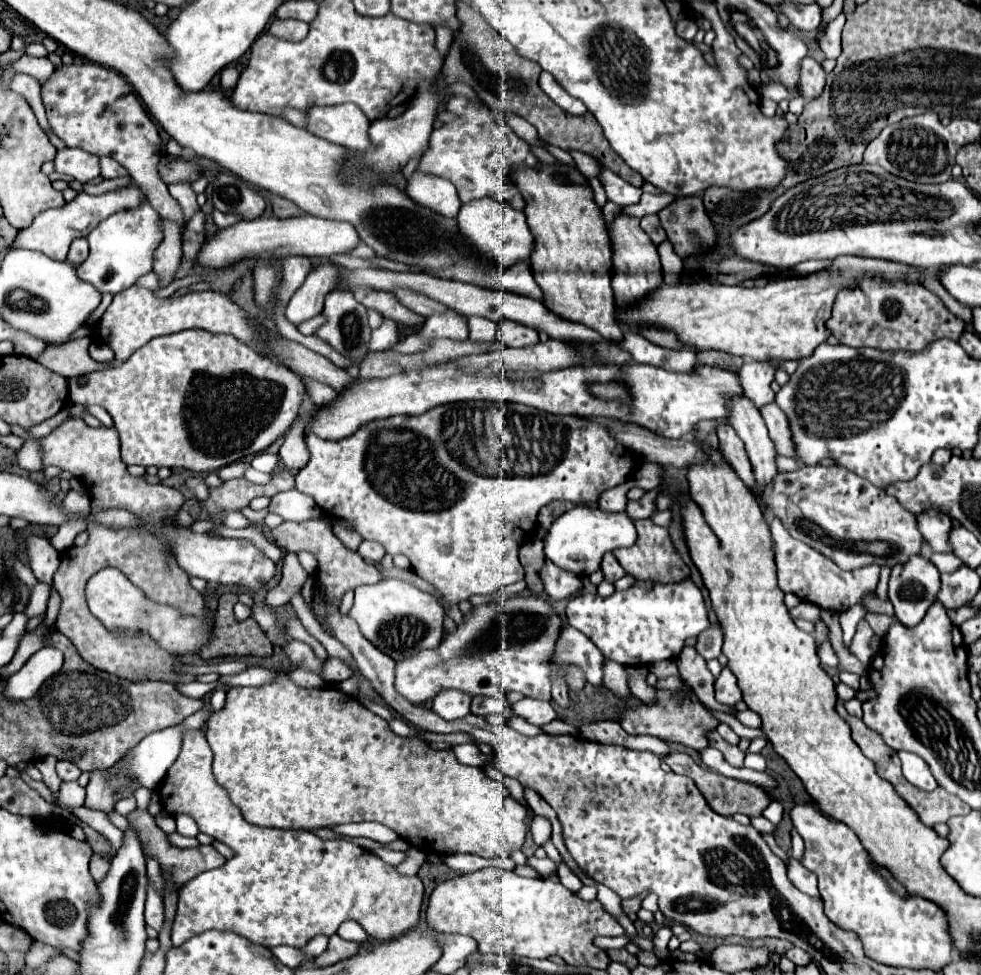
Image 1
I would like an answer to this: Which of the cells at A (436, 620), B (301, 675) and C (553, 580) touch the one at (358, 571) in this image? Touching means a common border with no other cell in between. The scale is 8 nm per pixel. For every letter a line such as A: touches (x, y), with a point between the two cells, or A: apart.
A: touches (367, 583)
B: apart
C: apart

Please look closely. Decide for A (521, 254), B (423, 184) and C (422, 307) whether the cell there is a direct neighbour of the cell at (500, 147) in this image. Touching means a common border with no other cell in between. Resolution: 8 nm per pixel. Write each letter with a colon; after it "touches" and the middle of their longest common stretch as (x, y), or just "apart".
A: touches (497, 200)
B: touches (444, 178)
C: apart

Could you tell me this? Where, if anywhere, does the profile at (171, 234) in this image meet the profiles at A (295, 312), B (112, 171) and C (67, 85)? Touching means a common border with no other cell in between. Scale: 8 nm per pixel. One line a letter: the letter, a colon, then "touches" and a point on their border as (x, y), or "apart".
A: apart
B: apart
C: touches (173, 219)

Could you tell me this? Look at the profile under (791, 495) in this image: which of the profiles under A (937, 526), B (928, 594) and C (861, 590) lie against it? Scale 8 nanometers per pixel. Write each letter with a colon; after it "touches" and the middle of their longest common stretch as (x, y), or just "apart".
A: touches (920, 532)
B: touches (907, 559)
C: touches (818, 550)

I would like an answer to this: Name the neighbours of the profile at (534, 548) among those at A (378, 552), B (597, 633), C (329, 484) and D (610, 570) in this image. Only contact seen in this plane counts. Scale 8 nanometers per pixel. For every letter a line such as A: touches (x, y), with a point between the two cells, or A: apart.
A: apart
B: apart
C: touches (519, 551)
D: apart

